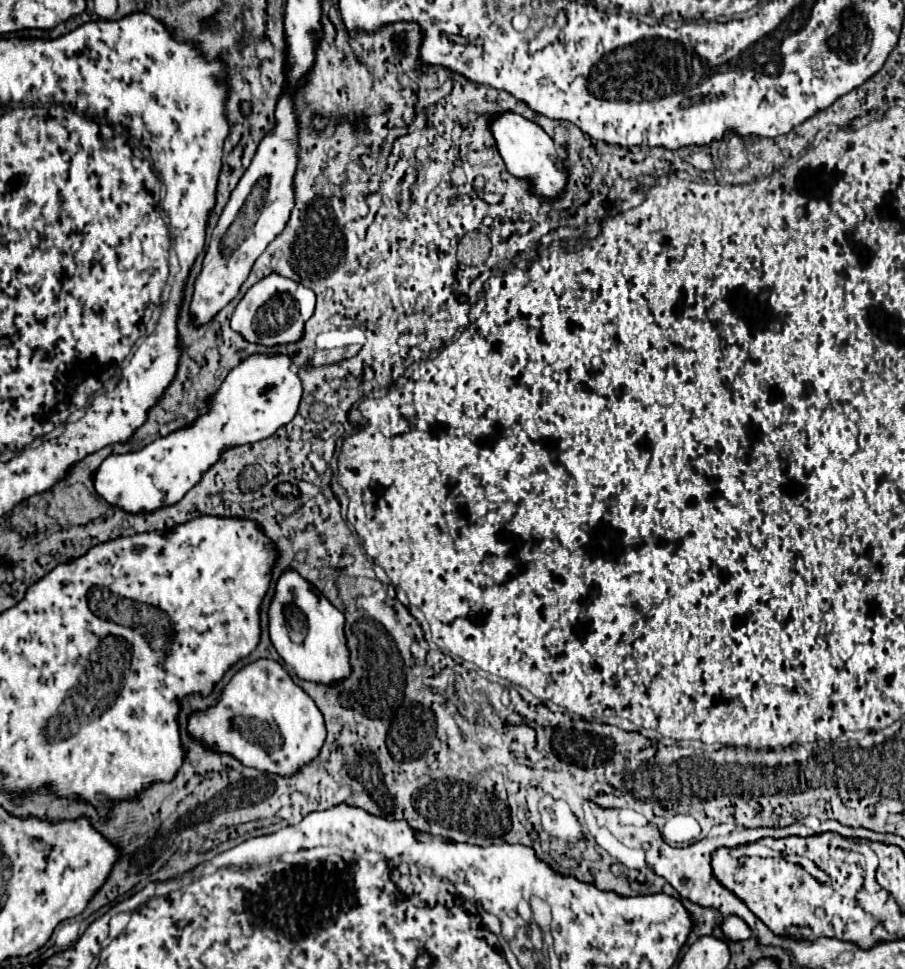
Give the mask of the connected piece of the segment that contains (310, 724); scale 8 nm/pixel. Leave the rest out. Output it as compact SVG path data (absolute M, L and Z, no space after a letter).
M258 660L236 672L216 706L190 718L188 732L210 750L228 752L244 766L280 776L292 776L310 764L326 738L324 718L314 700L274 660Z

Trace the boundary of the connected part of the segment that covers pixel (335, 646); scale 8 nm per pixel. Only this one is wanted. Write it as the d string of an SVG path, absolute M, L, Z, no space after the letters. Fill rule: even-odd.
M294 570L284 572L278 580L276 600L270 604L270 638L286 666L300 680L330 686L352 674L344 638L344 614L324 596L318 596L312 584Z

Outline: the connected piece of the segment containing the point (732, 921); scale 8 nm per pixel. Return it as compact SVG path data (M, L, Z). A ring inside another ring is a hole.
M728 916L722 920L722 926L720 926L724 938L728 942L740 942L740 940L748 940L752 938L752 930L746 926L746 922L738 916Z

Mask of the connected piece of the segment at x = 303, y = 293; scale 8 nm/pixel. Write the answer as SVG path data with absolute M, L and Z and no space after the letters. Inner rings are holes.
M270 274L260 282L256 282L244 294L244 298L234 310L230 326L244 340L252 344L262 344L266 348L298 342L304 336L304 322L314 312L314 302L316 302L316 296L310 288L304 288L302 284L296 284L294 280L284 278L280 274Z

